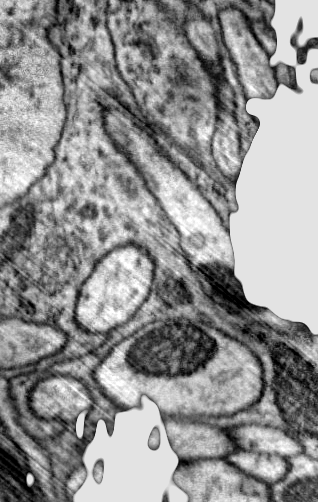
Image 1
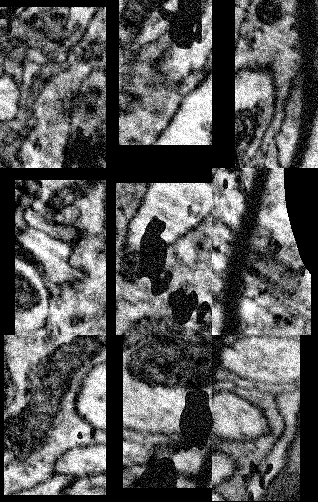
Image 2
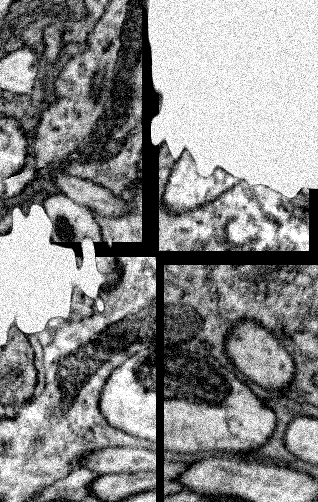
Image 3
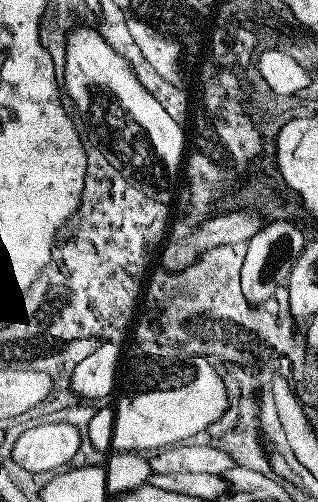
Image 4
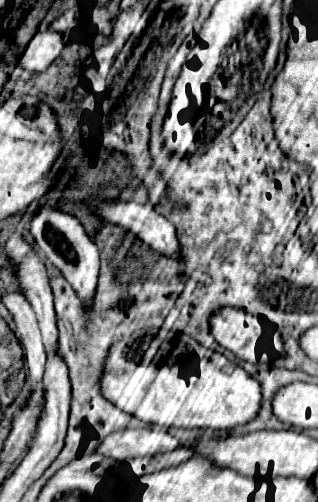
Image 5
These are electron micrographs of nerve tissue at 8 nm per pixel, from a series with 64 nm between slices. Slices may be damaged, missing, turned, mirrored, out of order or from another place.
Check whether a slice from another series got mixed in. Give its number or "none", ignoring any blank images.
none

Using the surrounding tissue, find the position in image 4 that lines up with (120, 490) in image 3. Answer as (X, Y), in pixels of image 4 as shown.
(214, 488)

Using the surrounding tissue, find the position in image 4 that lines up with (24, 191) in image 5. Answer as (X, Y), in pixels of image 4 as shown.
(304, 208)

